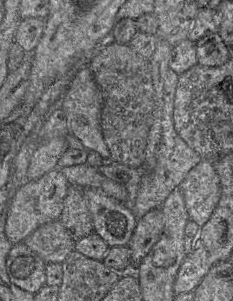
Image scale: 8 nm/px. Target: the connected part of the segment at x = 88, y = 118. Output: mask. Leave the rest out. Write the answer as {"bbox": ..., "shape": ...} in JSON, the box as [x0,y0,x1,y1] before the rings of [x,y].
{"bbox":[62,66,109,158],"shape":[[[87,66],[73,78],[63,98],[62,109],[67,117],[68,133],[80,140],[86,150],[109,158],[101,129],[102,103],[100,89]]]}

